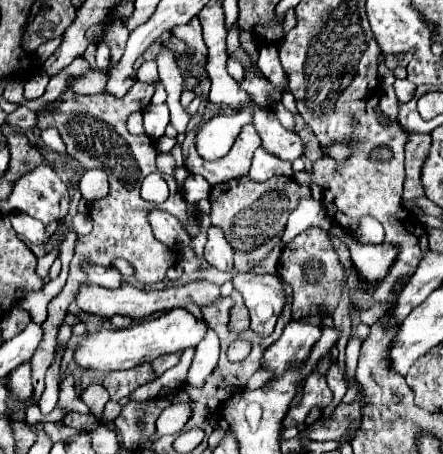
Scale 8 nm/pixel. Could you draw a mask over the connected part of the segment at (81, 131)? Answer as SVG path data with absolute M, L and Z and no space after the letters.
M69 76L65 92L53 102L53 106L55 106L53 110L41 110L37 114L37 128L39 130L57 128L65 146L67 146L67 154L71 158L75 158L85 170L103 168L109 174L111 190L109 190L107 198L91 204L89 216L93 220L93 230L87 236L79 236L79 240L75 244L75 256L71 260L67 284L49 302L49 314L47 314L47 320L43 322L45 338L41 340L41 346L37 348L37 352L31 358L31 378L33 378L33 388L37 390L37 396L43 394L45 372L53 362L53 352L55 352L55 344L57 344L55 338L57 338L59 324L63 322L67 308L73 302L73 294L77 294L77 286L81 282L87 282L87 278L79 270L81 258L89 258L91 262L97 262L99 266L113 266L115 258L123 258L133 266L133 270L135 270L133 278L139 280L141 284L163 282L167 270L177 262L177 252L153 236L151 226L147 222L147 210L151 210L151 208L167 210L175 218L183 220L185 208L187 208L187 202L181 198L181 192L177 190L175 184L171 184L173 194L169 194L169 198L163 204L145 202L139 196L139 186L141 186L143 178L151 172L157 172L157 168L155 168L157 150L155 150L155 142L149 136L129 134L125 128L125 120L131 112L141 112L147 108L149 100L155 92L155 84L147 84L147 82L137 80L133 84L133 88L123 98L117 98L113 94L101 94L101 96L75 94L71 88L73 80L75 78Z

